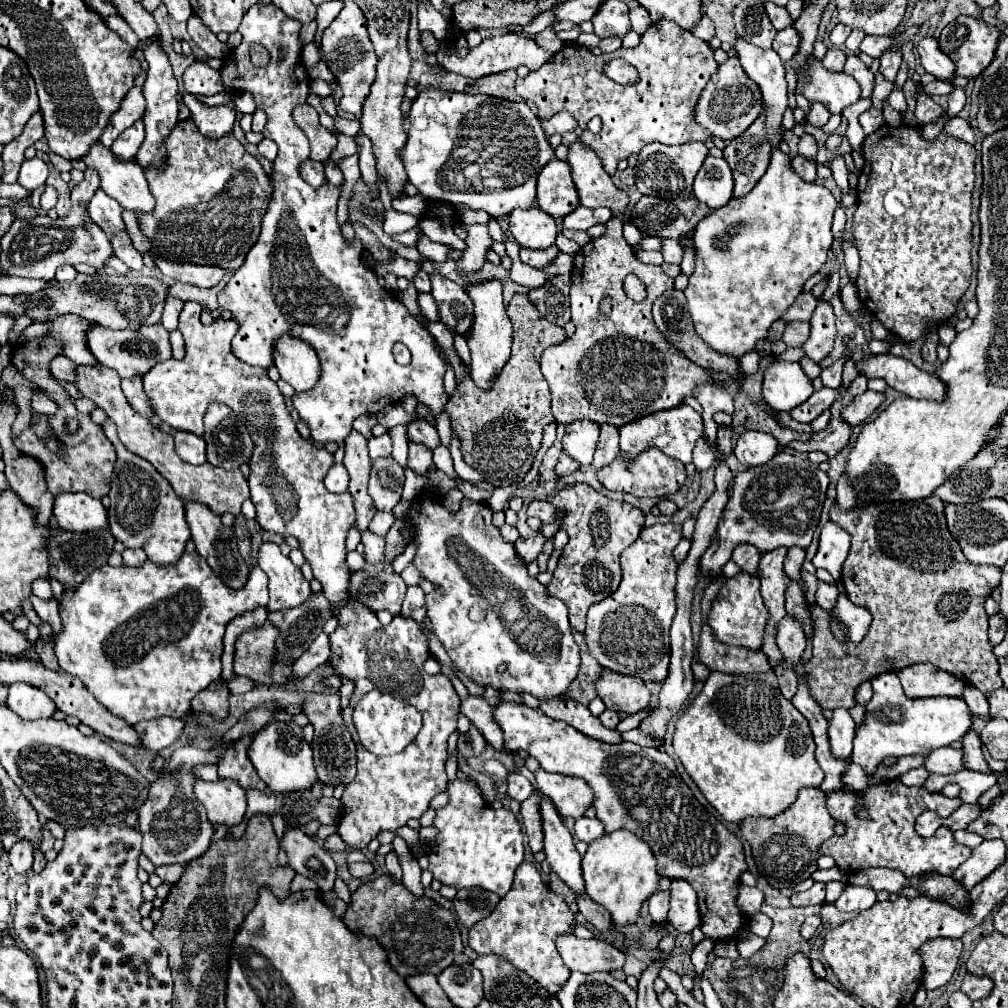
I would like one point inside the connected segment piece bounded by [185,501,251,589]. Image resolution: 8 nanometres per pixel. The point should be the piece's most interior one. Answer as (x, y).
(215, 542)

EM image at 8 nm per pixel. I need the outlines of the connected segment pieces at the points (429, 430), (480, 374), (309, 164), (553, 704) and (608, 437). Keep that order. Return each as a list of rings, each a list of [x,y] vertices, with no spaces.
[[[423,419],[413,421],[413,423],[407,425],[407,439],[413,441],[413,443],[425,445],[429,451],[433,451],[435,447],[441,445],[437,429],[433,425],[429,425],[427,421],[423,421]]]
[[[485,281],[481,285],[469,287],[467,293],[475,303],[475,319],[473,319],[469,339],[467,339],[469,349],[471,349],[469,371],[471,371],[471,379],[477,387],[489,389],[493,383],[493,377],[497,377],[501,373],[501,367],[505,367],[505,363],[509,361],[513,331],[511,331],[511,323],[509,323],[509,317],[505,313],[503,301],[501,301],[501,283],[499,281]]]
[[[305,159],[305,163],[301,163],[299,167],[301,171],[301,177],[313,185],[313,187],[321,187],[325,183],[325,173],[323,173],[323,165],[313,161],[313,159]]]
[[[549,699],[541,701],[541,711],[553,719],[565,721],[571,727],[575,727],[579,733],[593,737],[603,743],[621,743],[621,733],[617,729],[607,729],[597,717],[591,715],[591,711],[575,701],[565,699]]]
[[[601,425],[601,437],[595,451],[593,465],[599,469],[603,465],[609,465],[619,455],[619,429],[615,425]]]

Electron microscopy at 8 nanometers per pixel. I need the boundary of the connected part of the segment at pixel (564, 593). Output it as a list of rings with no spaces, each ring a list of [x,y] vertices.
[[[575,483],[557,491],[551,501],[533,501],[527,509],[527,515],[541,517],[541,521],[553,519],[553,505],[565,505],[567,509],[563,529],[569,533],[569,543],[563,547],[563,555],[557,561],[553,581],[547,585],[547,591],[551,597],[557,597],[567,605],[571,627],[575,631],[585,631],[587,609],[617,591],[621,583],[619,557],[639,537],[645,517],[641,509],[625,501],[607,499],[585,483]]]

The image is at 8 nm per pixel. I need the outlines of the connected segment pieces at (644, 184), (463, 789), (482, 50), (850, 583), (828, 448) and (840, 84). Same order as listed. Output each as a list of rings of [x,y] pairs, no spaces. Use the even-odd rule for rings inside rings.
[[[691,141],[683,145],[661,145],[649,143],[641,149],[637,165],[635,165],[635,187],[643,195],[665,197],[665,199],[679,199],[693,195],[693,179],[701,169],[707,157],[707,147],[703,143]]]
[[[455,777],[449,781],[445,793],[449,795],[449,803],[437,809],[433,819],[433,827],[439,835],[425,845],[425,855],[429,859],[427,869],[433,873],[433,879],[443,885],[457,889],[481,887],[505,897],[513,885],[515,869],[523,861],[523,833],[519,821],[513,811],[504,807],[497,810],[491,808],[475,783]]]
[[[507,33],[507,35],[487,37],[487,39],[483,39],[477,47],[473,47],[465,59],[459,59],[455,53],[443,53],[443,51],[455,51],[455,49],[449,49],[449,47],[439,45],[439,51],[437,51],[437,61],[439,61],[439,65],[445,67],[447,71],[461,73],[463,77],[469,77],[469,79],[481,79],[481,77],[495,75],[495,73],[501,73],[501,71],[517,69],[519,65],[525,65],[529,71],[535,71],[535,69],[543,67],[545,61],[549,61],[549,59],[553,57],[553,53],[545,51],[545,49],[539,47],[533,39],[527,39],[527,37],[523,37],[521,33]]]
[[[929,495],[927,499],[909,503],[869,503],[867,507],[851,507],[847,511],[833,503],[829,509],[831,521],[851,535],[851,551],[841,577],[847,597],[869,609],[873,623],[861,643],[839,643],[833,639],[829,614],[817,604],[813,605],[813,659],[809,663],[799,663],[793,671],[797,679],[803,679],[809,685],[809,693],[821,709],[855,707],[855,689],[863,681],[871,681],[885,671],[899,671],[915,663],[933,663],[977,687],[981,693],[991,693],[1001,687],[999,663],[993,655],[993,645],[989,645],[987,639],[987,613],[983,607],[985,599],[999,585],[1001,569],[975,565],[965,559],[961,547],[953,541],[953,535],[947,529],[943,507],[945,505],[937,495]]]
[[[839,401],[839,407],[831,407],[831,411],[835,415],[831,415],[831,421],[827,425],[827,429],[823,429],[819,435],[815,435],[809,441],[791,441],[787,447],[799,453],[809,453],[809,451],[823,451],[829,457],[839,455],[839,451],[843,451],[849,445],[849,437],[851,437],[851,427],[845,425],[845,421],[841,419],[839,411],[845,407],[845,403],[849,401]]]
[[[809,55],[799,69],[795,93],[805,95],[809,101],[823,103],[831,113],[841,113],[861,97],[859,83],[851,75],[825,69],[813,55]]]

